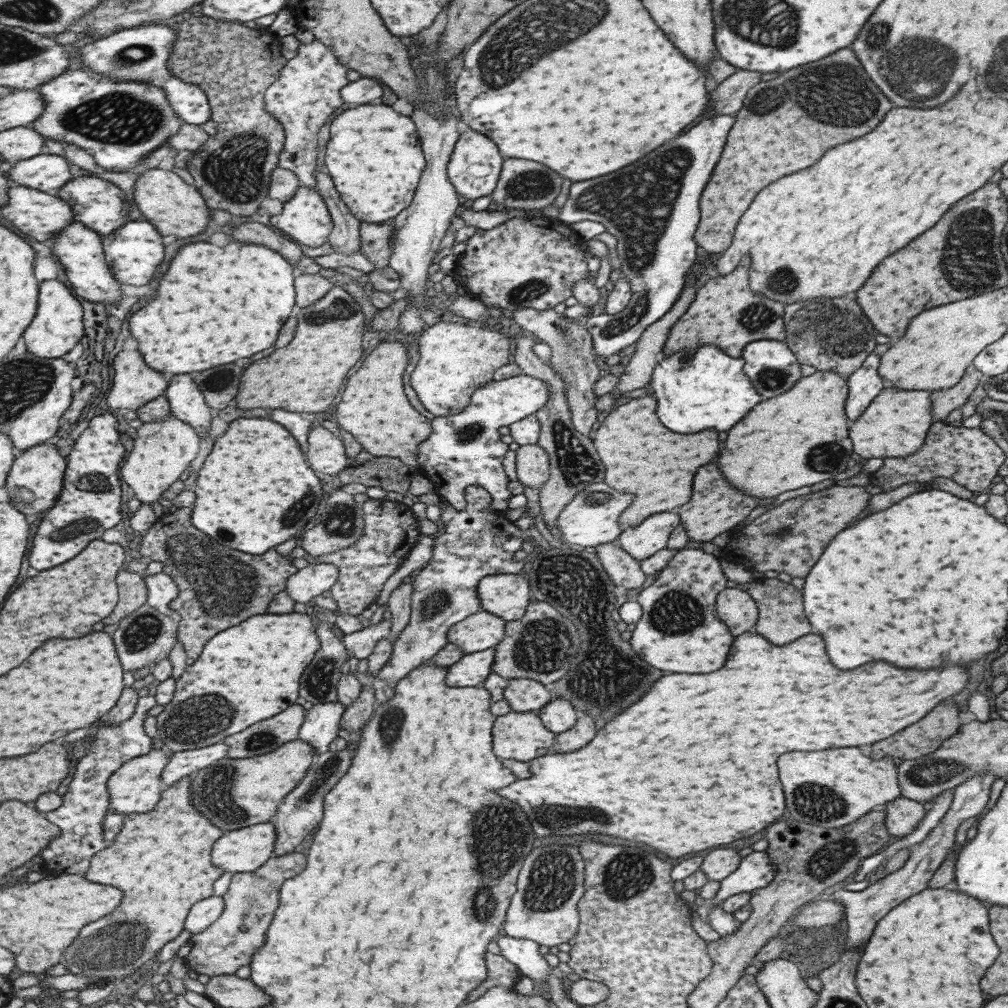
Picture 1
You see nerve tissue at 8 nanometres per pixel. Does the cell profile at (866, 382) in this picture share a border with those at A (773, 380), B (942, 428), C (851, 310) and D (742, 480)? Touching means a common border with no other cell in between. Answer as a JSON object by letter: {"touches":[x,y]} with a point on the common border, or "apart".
{"A":"apart","B":"apart","C":{"touches":[859,365]},"D":{"touches":[844,401]}}

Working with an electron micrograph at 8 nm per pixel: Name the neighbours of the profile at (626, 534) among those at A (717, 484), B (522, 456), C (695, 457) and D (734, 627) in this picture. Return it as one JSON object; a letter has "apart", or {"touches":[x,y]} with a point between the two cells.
{"A":{"touches":[677,515]},"B":"apart","C":{"touches":[648,515]},"D":"apart"}

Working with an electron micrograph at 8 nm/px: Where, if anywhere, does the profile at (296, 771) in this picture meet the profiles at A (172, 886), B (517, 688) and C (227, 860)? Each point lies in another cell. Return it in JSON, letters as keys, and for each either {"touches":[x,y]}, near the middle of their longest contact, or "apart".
{"A":{"touches":[199,808]},"B":"apart","C":{"touches":[247,826]}}

